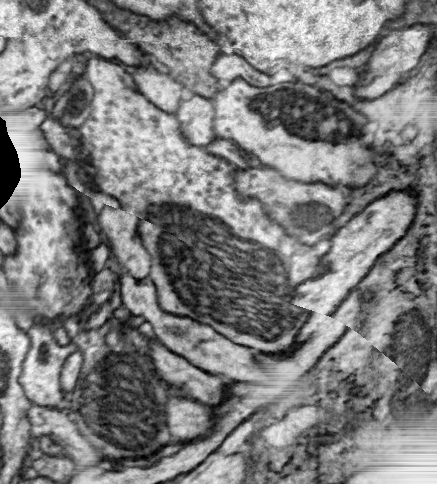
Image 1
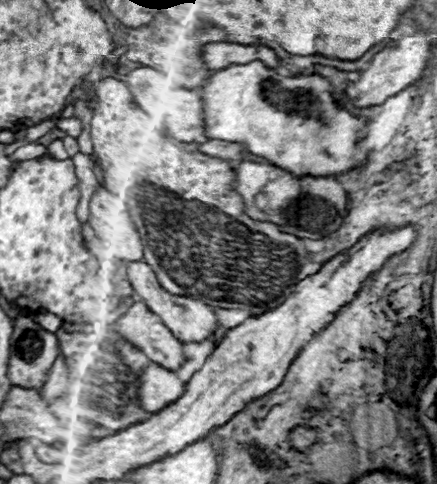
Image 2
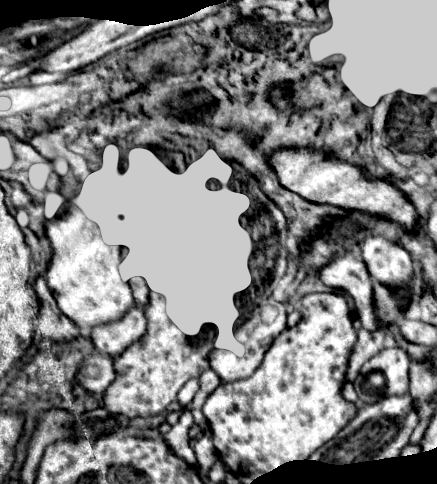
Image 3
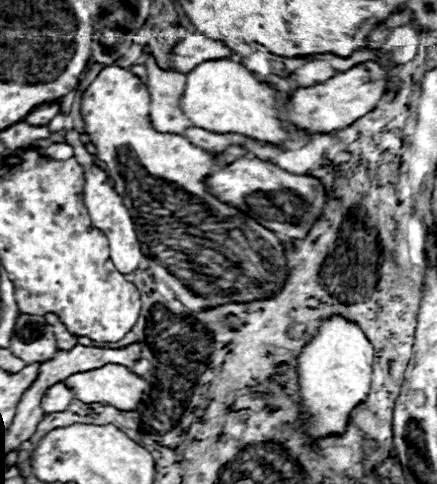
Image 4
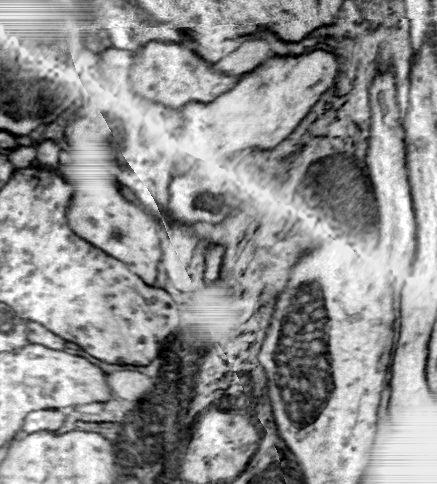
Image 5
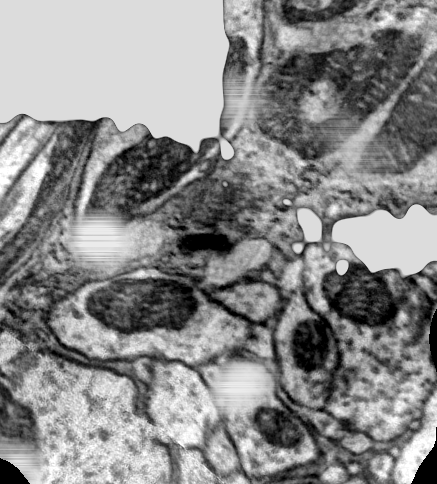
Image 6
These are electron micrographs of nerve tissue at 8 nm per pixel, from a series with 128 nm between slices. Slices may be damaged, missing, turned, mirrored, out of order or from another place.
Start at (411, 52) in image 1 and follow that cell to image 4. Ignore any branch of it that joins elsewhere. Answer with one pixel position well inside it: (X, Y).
(351, 95)

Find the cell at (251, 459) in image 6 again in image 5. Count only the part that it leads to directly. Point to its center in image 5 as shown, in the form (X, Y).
(150, 147)

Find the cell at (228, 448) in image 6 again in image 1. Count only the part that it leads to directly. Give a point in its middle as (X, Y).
(196, 117)

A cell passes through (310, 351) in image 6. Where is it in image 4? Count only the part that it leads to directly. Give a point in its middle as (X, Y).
(106, 211)

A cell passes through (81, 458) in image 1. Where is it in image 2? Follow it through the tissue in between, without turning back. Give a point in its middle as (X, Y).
(27, 417)

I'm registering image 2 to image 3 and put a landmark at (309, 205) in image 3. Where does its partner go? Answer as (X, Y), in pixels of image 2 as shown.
(219, 332)

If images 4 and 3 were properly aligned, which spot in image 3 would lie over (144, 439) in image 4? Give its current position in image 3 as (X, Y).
(426, 237)

